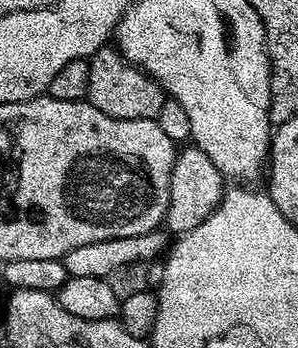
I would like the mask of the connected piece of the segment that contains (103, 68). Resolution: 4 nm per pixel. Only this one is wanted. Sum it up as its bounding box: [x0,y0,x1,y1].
[86,47,165,121]

